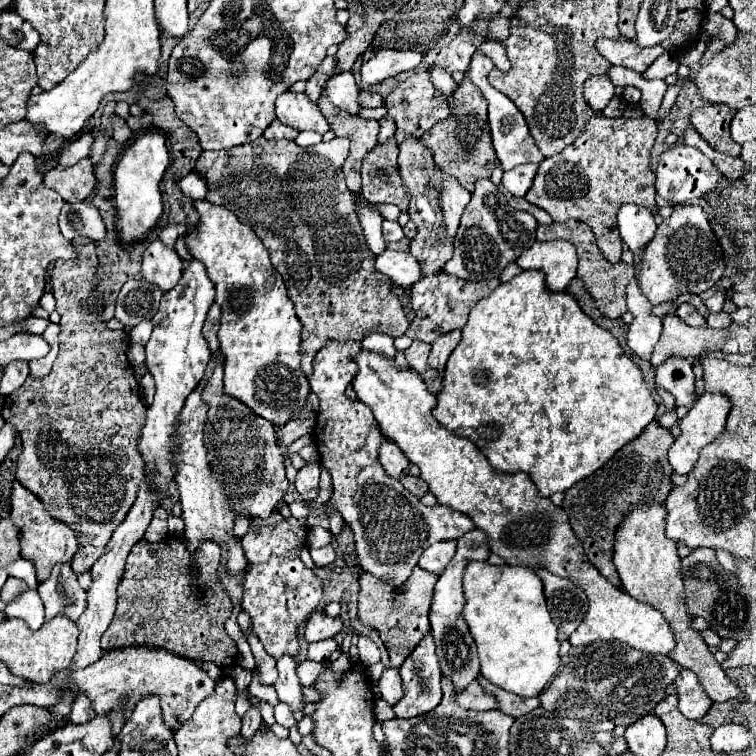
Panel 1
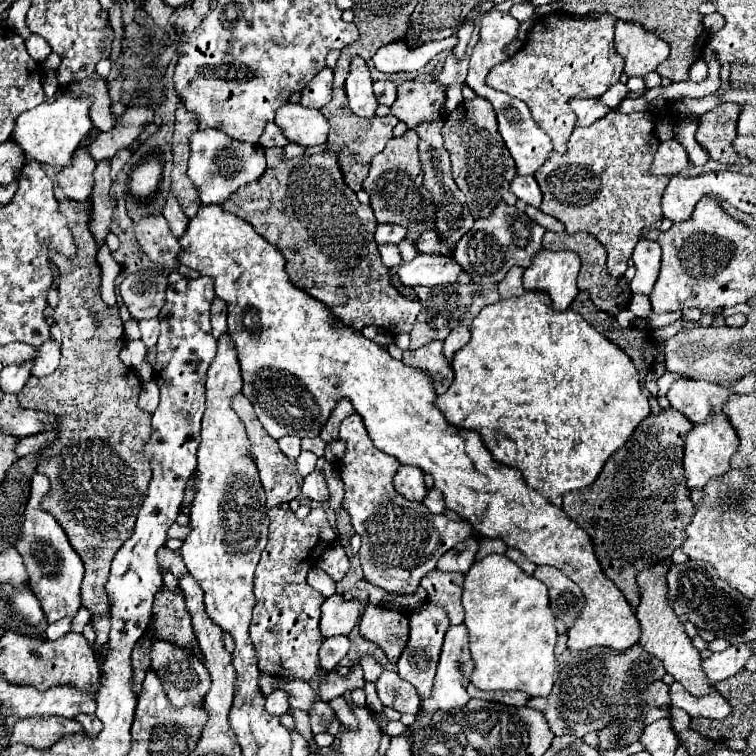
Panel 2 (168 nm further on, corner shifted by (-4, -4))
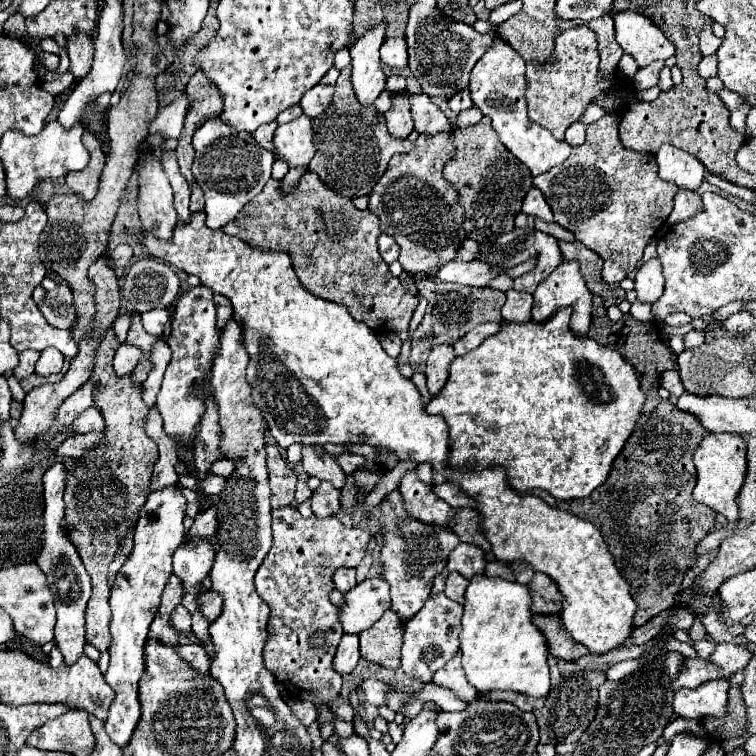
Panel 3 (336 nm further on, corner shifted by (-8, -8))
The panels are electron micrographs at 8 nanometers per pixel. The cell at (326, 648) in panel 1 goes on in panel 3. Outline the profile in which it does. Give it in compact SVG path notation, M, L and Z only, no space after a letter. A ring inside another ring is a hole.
M345 634L337 646L337 654L333 660L333 668L339 674L349 674L359 662L359 636L357 634Z

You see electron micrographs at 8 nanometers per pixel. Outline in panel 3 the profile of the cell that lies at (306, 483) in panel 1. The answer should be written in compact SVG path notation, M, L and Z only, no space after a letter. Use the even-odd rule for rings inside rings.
M321 482L319 490L311 498L313 514L317 518L329 518L339 512L339 490L331 482Z

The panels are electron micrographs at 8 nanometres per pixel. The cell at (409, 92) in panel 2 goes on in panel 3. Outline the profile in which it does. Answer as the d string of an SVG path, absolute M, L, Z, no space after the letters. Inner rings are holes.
M395 94L391 108L385 112L387 130L393 138L407 138L413 132L413 118L409 112L409 98L405 94Z

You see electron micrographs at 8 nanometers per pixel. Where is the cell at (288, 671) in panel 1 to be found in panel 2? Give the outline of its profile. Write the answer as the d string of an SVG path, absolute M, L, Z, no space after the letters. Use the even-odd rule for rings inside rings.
M317 700L313 702L313 708L307 712L309 714L309 724L311 724L311 732L313 734L319 734L319 732L325 732L327 724L331 722L331 716L333 716L333 710L329 704Z

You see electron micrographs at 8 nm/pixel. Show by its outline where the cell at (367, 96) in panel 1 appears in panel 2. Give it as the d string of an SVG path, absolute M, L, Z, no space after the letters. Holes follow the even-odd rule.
M389 80L373 82L373 90L375 90L375 96L377 96L379 104L391 106L395 102L395 84L393 82L389 82Z

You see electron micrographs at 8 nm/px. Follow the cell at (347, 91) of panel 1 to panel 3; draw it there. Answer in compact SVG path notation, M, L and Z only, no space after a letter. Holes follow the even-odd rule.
M385 24L369 28L351 48L353 58L353 88L361 104L369 106L385 90L385 72L379 58L379 48L385 40Z

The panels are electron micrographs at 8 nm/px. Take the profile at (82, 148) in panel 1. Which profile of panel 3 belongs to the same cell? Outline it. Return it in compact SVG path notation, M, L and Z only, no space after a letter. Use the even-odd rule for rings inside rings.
M183 90L169 106L161 108L157 118L149 124L149 132L155 134L155 132L161 132L163 136L167 138L179 138L181 130L183 130L183 124L185 124L185 114L191 106L191 100L187 96L187 92Z

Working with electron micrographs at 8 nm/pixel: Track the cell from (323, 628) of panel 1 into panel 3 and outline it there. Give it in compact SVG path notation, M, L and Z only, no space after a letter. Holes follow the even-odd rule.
M383 576L367 578L345 594L347 604L339 608L341 624L347 634L359 634L375 624L381 614L391 608L389 584Z

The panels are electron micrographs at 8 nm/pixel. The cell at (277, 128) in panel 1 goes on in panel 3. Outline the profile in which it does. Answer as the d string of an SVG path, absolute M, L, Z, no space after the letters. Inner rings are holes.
M269 122L267 126L261 126L259 130L253 132L253 138L267 150L273 150L273 132L277 128L277 122Z

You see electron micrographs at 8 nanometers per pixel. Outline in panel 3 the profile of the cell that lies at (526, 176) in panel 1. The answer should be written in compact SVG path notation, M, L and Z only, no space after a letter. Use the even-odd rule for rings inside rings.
M531 188L529 194L525 196L525 200L523 200L523 212L527 216L535 216L535 218L541 218L545 222L553 222L553 212L547 206L541 190L537 190L537 188Z

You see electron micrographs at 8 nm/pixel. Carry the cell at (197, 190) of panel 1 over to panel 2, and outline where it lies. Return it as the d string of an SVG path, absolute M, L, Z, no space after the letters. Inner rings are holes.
M197 130L191 138L191 158L189 158L189 178L193 180L199 198L203 204L221 204L227 200L239 186L245 186L257 180L265 172L265 154L259 144L239 142L221 130Z

